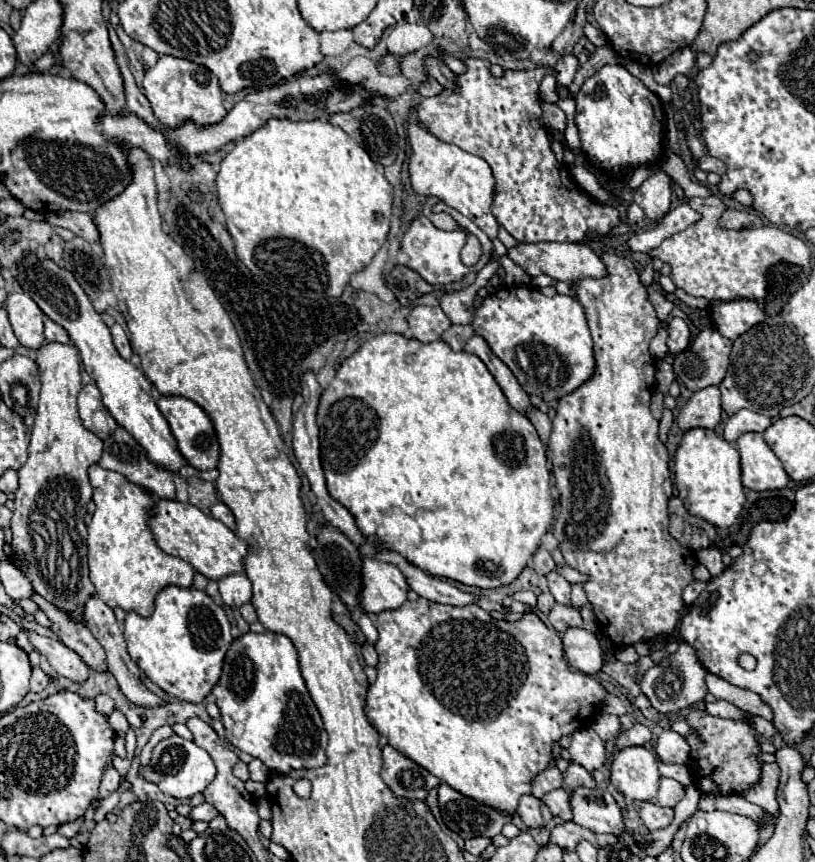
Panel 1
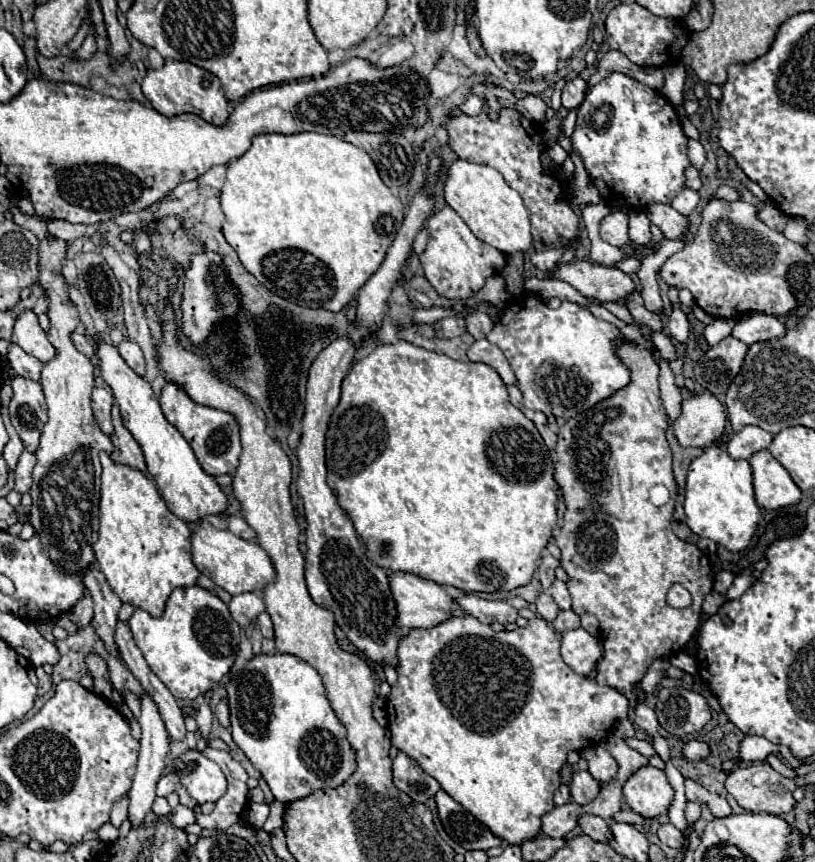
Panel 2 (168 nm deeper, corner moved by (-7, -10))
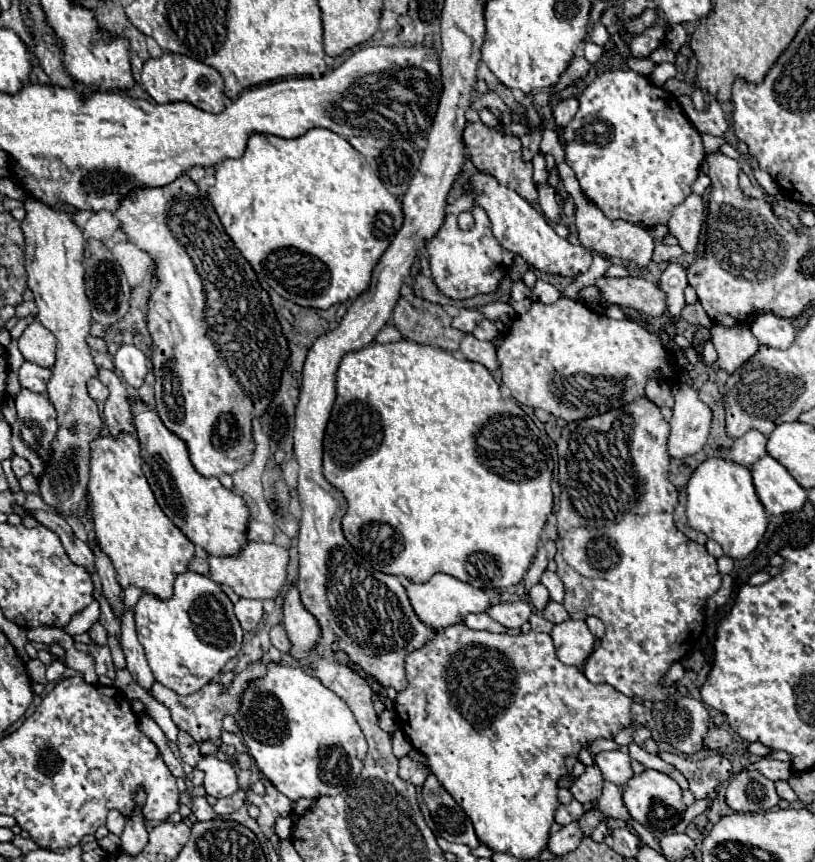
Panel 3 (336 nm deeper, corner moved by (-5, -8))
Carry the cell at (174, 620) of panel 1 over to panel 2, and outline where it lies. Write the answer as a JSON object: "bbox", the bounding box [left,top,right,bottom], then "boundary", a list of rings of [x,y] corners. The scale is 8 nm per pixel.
{"bbox":[128,585,238,701],"boundary":[[[198,585],[174,589],[160,617],[150,617],[146,611],[136,609],[128,625],[148,667],[178,701],[198,699],[218,687],[238,653],[238,623],[232,619],[226,603]]]}

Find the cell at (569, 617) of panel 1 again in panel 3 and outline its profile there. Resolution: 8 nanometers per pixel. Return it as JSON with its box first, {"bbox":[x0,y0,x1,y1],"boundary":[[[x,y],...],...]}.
{"bbox":[542,601,568,623],"boundary":[[[548,601],[548,605],[544,607],[542,611],[542,617],[548,619],[550,623],[562,623],[568,619],[568,611],[564,609],[562,603],[556,603],[556,601]]]}

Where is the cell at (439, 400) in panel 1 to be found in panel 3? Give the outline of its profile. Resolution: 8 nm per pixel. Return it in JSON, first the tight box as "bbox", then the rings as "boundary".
{"bbox":[324,341,552,589],"boundary":[[[398,341],[398,343],[370,343],[364,349],[346,353],[340,361],[336,373],[336,403],[326,427],[324,435],[324,477],[344,493],[348,501],[346,515],[342,517],[342,531],[348,543],[356,549],[356,553],[366,559],[374,569],[406,577],[414,583],[426,583],[434,573],[452,575],[464,583],[470,583],[478,589],[506,589],[522,581],[524,573],[530,567],[532,555],[538,549],[540,533],[546,523],[548,513],[552,513],[552,455],[546,449],[544,439],[540,437],[540,429],[534,421],[516,405],[514,399],[506,399],[500,393],[494,377],[480,363],[456,359],[452,353],[432,347],[420,345],[414,341]]]}

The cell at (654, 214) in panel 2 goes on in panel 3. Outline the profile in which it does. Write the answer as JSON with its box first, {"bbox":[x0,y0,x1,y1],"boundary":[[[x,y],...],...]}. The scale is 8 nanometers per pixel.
{"bbox":[668,195,704,253],"boundary":[[[688,195],[682,205],[672,211],[672,219],[668,221],[668,229],[678,239],[678,245],[686,253],[694,253],[700,239],[704,217],[704,201],[702,195]]]}

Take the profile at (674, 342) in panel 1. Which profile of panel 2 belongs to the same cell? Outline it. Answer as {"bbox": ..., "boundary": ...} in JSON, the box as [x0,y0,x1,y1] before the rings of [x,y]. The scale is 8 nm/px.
{"bbox":[668,289,690,343],"boundary":[[[670,289],[670,301],[674,303],[674,311],[670,315],[670,323],[668,323],[668,329],[670,329],[670,335],[674,339],[678,339],[680,343],[686,343],[688,341],[688,333],[690,333],[690,323],[686,319],[686,315],[680,311],[680,301],[678,301],[678,289]]]}

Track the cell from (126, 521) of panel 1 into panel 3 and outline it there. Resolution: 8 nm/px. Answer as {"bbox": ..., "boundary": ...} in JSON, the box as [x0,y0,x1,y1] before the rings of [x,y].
{"bbox":[88,435,194,599],"boundary":[[[100,435],[90,443],[88,491],[94,509],[96,541],[112,559],[120,585],[136,585],[144,593],[168,599],[176,575],[184,573],[194,557],[194,545],[158,507],[142,473],[140,443],[136,435]]]}

